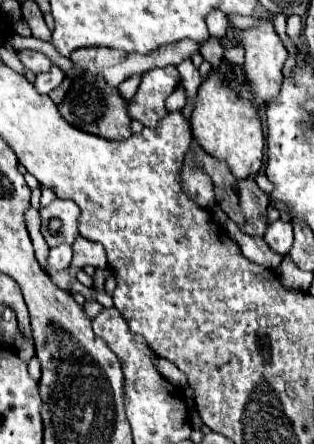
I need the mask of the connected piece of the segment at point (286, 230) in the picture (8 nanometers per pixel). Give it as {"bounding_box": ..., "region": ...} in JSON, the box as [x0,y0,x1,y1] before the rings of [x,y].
{"bounding_box":[264,221,294,255],"region":[[[274,221],[270,223],[266,235],[264,235],[264,241],[266,245],[274,251],[274,253],[280,253],[280,255],[286,255],[294,243],[294,235],[292,235],[292,225],[288,221]]]}

